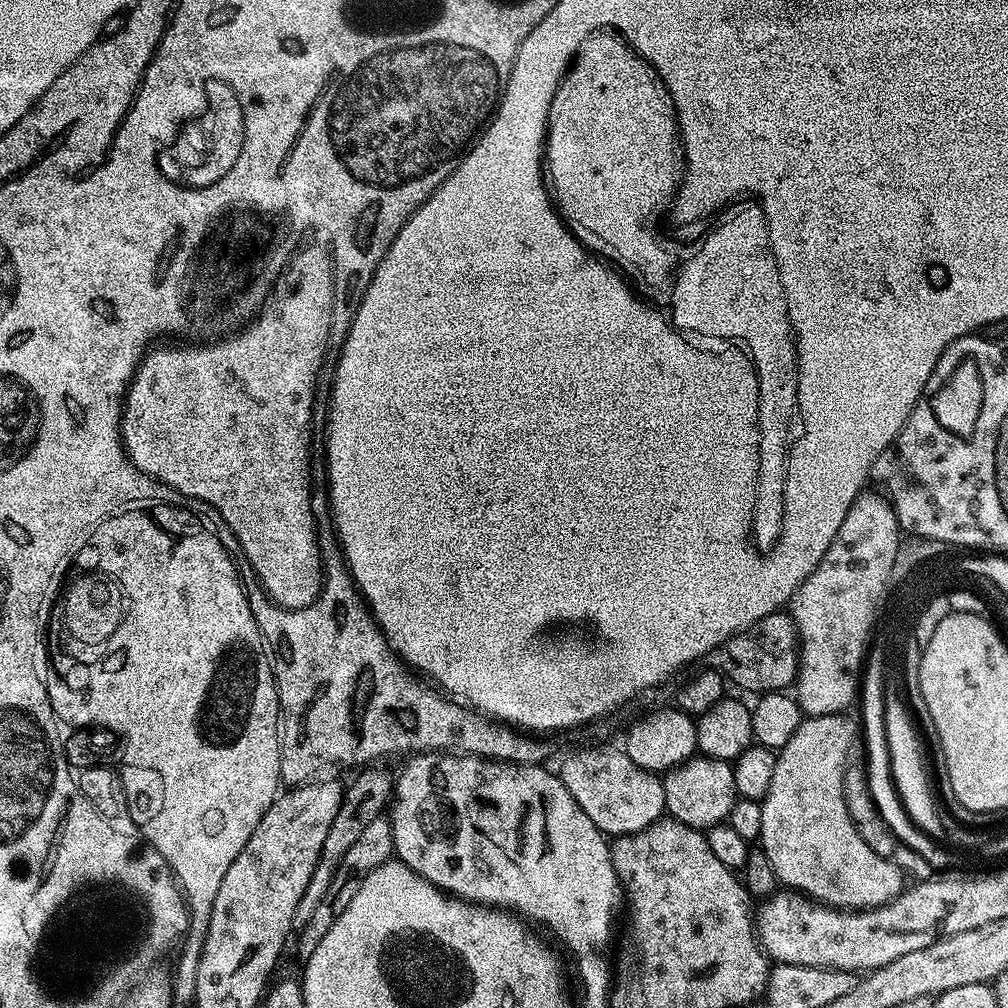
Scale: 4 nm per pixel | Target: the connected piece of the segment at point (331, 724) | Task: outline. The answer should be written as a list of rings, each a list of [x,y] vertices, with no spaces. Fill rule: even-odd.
[[[329,555],[324,565],[324,584],[318,590],[316,608],[308,608],[308,612],[276,612],[270,602],[252,604],[252,612],[260,620],[260,635],[270,653],[272,677],[278,690],[281,781],[288,786],[299,786],[309,783],[316,768],[323,764],[341,764],[356,770],[384,762],[380,760],[387,756],[408,758],[425,752],[483,756],[485,760],[504,760],[507,764],[543,765],[552,752],[544,741],[547,739],[533,738],[511,726],[493,722],[453,702],[427,683],[412,684],[413,677],[404,676],[405,665],[385,643],[352,583],[343,555],[335,555]]]

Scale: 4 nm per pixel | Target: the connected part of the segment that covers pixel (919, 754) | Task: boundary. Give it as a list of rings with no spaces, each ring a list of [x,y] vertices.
[[[887,694],[884,697],[886,738],[891,760],[891,774],[897,794],[911,821],[923,832],[935,840],[944,839],[942,837],[946,834],[947,838],[954,843],[950,843],[951,845],[969,850],[968,848],[974,847],[977,843],[980,844],[982,838],[974,833],[976,831],[953,820],[947,821],[945,830],[945,817],[929,788],[927,764],[924,761],[921,742],[918,741],[917,725],[910,722],[907,703],[903,700],[903,696],[904,694]]]

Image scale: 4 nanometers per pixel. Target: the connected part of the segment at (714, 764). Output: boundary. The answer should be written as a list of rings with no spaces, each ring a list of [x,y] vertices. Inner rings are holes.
[[[696,754],[676,768],[664,772],[662,779],[667,815],[691,828],[707,830],[715,824],[725,823],[738,799],[734,786],[734,770],[732,764],[726,760]]]

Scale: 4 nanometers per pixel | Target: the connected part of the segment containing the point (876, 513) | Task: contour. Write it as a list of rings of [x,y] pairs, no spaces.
[[[861,491],[854,503],[850,506],[850,510],[846,514],[846,522],[842,522],[842,526],[838,530],[838,534],[834,538],[834,542],[830,542],[830,550],[826,550],[826,554],[822,558],[822,562],[818,562],[818,566],[812,571],[807,578],[804,579],[802,586],[792,595],[790,601],[790,615],[792,621],[796,624],[796,631],[800,634],[800,675],[796,678],[794,685],[794,699],[800,706],[801,713],[805,717],[810,716],[834,716],[843,713],[844,708],[848,708],[858,696],[858,689],[862,684],[862,669],[866,664],[866,649],[870,644],[870,637],[873,635],[873,624],[875,622],[875,614],[873,605],[876,596],[879,596],[880,585],[885,581],[885,577],[889,573],[888,565],[894,564],[894,554],[898,554],[902,543],[902,529],[900,523],[896,521],[896,511],[887,499],[884,500],[876,492]]]

